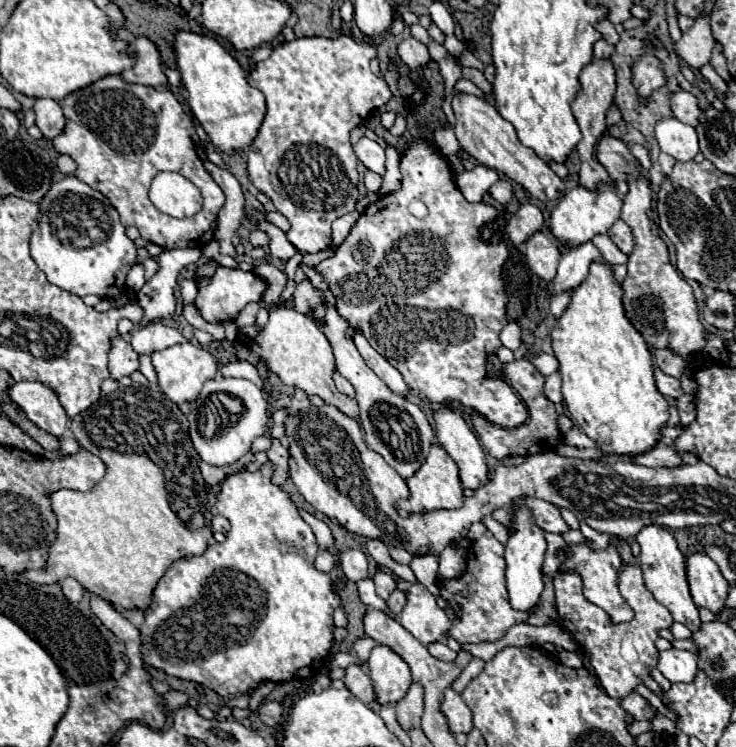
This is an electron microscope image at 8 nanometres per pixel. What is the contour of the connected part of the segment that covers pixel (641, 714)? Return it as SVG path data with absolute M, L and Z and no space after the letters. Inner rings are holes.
M631 693L627 695L627 699L621 699L623 703L623 709L635 719L635 721L641 721L641 719L647 719L651 721L655 715L657 715L657 709L653 705L649 705L649 701L645 697L641 697L639 693Z

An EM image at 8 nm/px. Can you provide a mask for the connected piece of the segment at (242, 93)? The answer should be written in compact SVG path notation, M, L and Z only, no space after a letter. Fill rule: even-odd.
M177 31L175 53L187 91L187 105L193 117L201 121L211 143L227 155L247 151L265 119L265 95L247 83L241 65L213 37Z

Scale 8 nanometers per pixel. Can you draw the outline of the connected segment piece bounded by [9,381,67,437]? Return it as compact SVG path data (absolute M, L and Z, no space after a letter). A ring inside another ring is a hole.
M39 381L13 383L9 395L35 425L49 431L51 435L61 437L67 429L65 409L61 407L57 393L47 385Z

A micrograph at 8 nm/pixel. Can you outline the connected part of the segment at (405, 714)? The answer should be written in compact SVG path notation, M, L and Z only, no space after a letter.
M413 681L407 695L395 703L397 709L397 721L403 725L405 731L411 727L419 727L421 715L423 715L423 685Z

